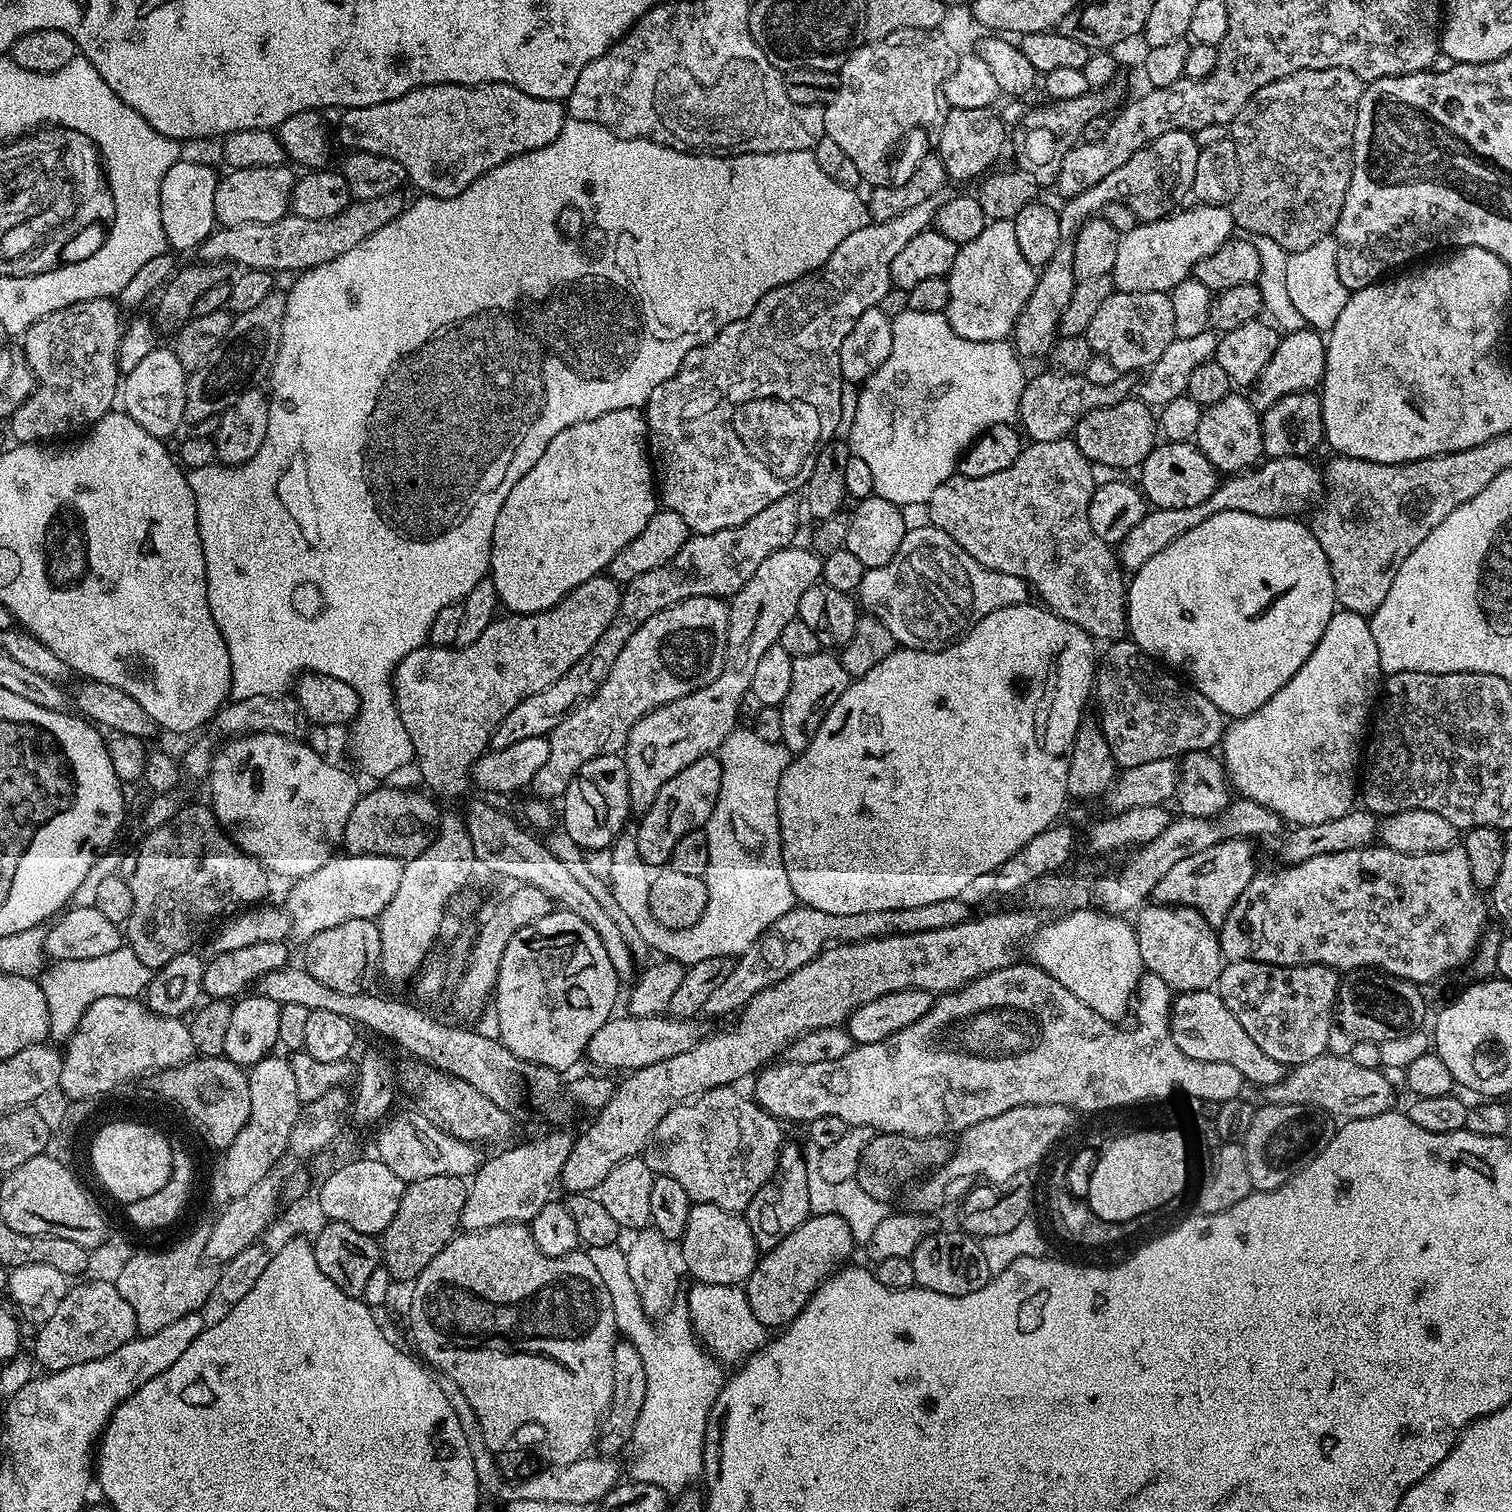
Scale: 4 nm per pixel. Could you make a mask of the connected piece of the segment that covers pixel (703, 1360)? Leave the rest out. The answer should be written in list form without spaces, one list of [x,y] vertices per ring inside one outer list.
[[[616,1244],[594,1246],[588,1248],[587,1253],[606,1290],[610,1290],[617,1333],[642,1354],[642,1366],[646,1366],[646,1402],[642,1402],[630,1445],[633,1477],[650,1486],[658,1486],[675,1498],[689,1491],[695,1485],[692,1483],[703,1477],[706,1422],[724,1385],[725,1369],[697,1340],[683,1307],[676,1306],[665,1312],[659,1323],[650,1319],[630,1279],[628,1257],[623,1247]]]

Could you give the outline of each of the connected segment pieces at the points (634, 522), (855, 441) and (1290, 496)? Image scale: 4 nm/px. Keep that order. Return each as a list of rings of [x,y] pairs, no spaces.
[[[627,408],[626,410],[610,410],[610,414],[602,414],[598,418],[579,420],[574,426],[562,430],[562,434],[550,438],[550,446],[534,462],[534,466],[518,481],[518,486],[510,490],[506,502],[502,502],[502,510],[498,510],[498,522],[494,522],[494,534],[492,535],[492,553],[490,554],[490,579],[496,588],[496,593],[501,605],[509,613],[529,616],[535,612],[545,612],[553,608],[559,600],[566,598],[570,590],[582,586],[590,578],[601,575],[607,569],[608,563],[650,522],[650,518],[658,511],[658,484],[654,479],[654,464],[650,459],[648,446],[648,422],[645,413],[639,408]]]
[[[904,312],[898,317],[898,322],[892,325],[892,341],[890,342],[890,358],[870,374],[870,378],[859,385],[860,393],[856,396],[856,409],[851,409],[850,420],[852,416],[852,425],[848,428],[846,439],[851,455],[862,458],[866,462],[870,474],[874,477],[874,493],[877,496],[886,498],[890,502],[901,506],[907,504],[927,505],[928,500],[957,471],[958,461],[968,447],[978,439],[983,432],[995,424],[1012,424],[1017,419],[1020,410],[1020,399],[1022,390],[1026,383],[1024,368],[1021,357],[1018,355],[1015,347],[1008,340],[995,340],[994,342],[970,342],[970,338],[958,338],[950,326],[947,315],[944,312],[935,312],[934,314],[922,314],[921,312]]]
[[[1275,456],[1263,461],[1261,466],[1249,469],[1246,473],[1237,473],[1225,477],[1214,494],[1210,494],[1205,502],[1198,506],[1182,506],[1181,508],[1152,508],[1145,511],[1142,522],[1126,534],[1124,541],[1118,546],[1118,559],[1125,573],[1136,572],[1154,554],[1166,550],[1170,542],[1182,538],[1194,526],[1206,522],[1206,518],[1214,518],[1214,514],[1235,510],[1239,513],[1258,514],[1259,517],[1289,515],[1291,509],[1300,510],[1310,504],[1315,505],[1323,495],[1323,475],[1312,464],[1312,460],[1303,456]]]

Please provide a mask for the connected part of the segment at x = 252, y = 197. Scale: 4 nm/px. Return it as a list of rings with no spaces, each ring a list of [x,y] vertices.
[[[275,164],[273,168],[233,168],[219,177],[214,191],[214,214],[216,224],[229,228],[242,226],[246,222],[278,222],[278,218],[289,215],[292,206],[292,191],[296,185],[297,173],[292,173],[288,166]]]

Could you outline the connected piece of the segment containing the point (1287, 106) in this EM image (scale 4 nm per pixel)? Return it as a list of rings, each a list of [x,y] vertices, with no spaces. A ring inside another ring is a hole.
[[[1327,68],[1326,70],[1298,70],[1286,78],[1278,78],[1278,82],[1270,82],[1270,86],[1262,86],[1258,94],[1238,110],[1230,125],[1230,138],[1234,142],[1234,150],[1238,150],[1238,170],[1242,174],[1242,182],[1238,186],[1238,194],[1232,199],[1230,211],[1232,223],[1241,233],[1274,238],[1278,246],[1291,254],[1298,250],[1306,250],[1306,246],[1314,246],[1323,236],[1333,235],[1338,218],[1342,214],[1342,202],[1346,202],[1346,190],[1350,186],[1352,173],[1352,143],[1354,142],[1354,126],[1358,122],[1358,102],[1362,98],[1365,85],[1350,70]]]

